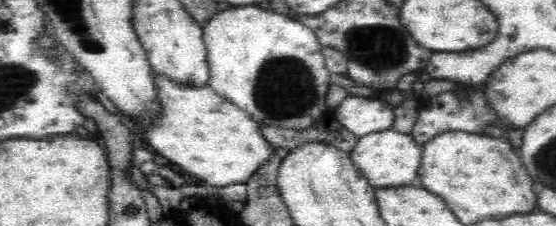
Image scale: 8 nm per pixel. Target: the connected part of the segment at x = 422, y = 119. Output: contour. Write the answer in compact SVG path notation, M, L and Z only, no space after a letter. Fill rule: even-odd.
M455 90L441 92L437 96L423 97L419 103L419 115L417 121L413 126L411 135L417 144L423 145L425 141L433 139L434 135L446 131L466 131L475 132L477 134L484 133L489 125L493 125L496 121L494 113L490 109L486 109L486 105L481 103L479 95L473 95L473 101L469 103L468 100L459 100Z

